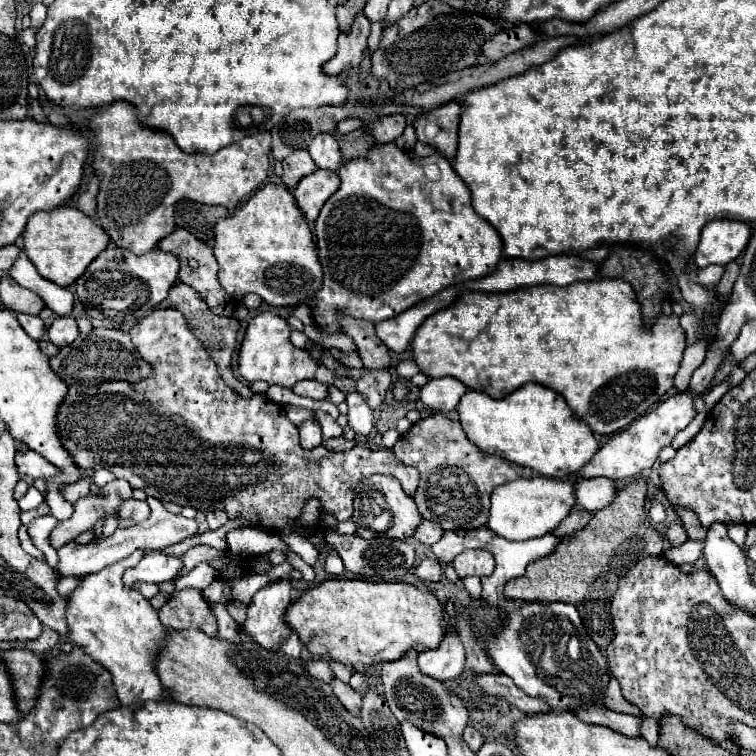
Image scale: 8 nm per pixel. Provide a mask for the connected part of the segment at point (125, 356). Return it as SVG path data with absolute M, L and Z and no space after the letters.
M94 328L88 336L78 336L68 346L62 346L56 356L50 358L50 368L64 378L66 384L104 384L112 380L126 380L126 382L140 382L152 376L154 368L136 352L130 334L118 332L114 328Z

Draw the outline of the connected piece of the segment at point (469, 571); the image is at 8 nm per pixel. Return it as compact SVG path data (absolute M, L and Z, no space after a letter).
M464 550L460 552L456 558L454 558L454 570L460 578L466 578L466 576L488 576L492 574L492 568L494 568L494 556L488 554L486 550Z

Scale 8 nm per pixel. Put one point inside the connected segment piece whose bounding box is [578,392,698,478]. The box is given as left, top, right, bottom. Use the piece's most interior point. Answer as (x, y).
(633, 450)

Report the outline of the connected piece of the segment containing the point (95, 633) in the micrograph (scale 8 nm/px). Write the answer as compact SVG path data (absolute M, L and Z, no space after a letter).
M138 550L96 574L84 576L80 586L68 596L66 608L70 628L68 640L84 648L86 654L112 672L122 706L136 706L146 700L164 700L164 696L170 696L170 690L162 686L156 672L156 660L168 642L168 630L160 624L158 612L152 604L138 590L124 588L122 584L124 570L136 566L142 556L144 552Z

